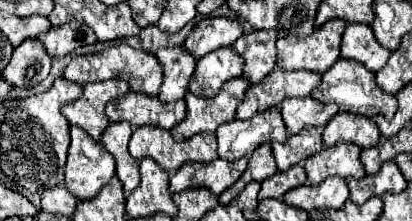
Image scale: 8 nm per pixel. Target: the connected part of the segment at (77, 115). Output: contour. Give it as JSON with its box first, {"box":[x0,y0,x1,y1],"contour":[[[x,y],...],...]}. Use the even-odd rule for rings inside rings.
{"box":[63,79,129,141],"contour":[[[109,79],[101,83],[87,83],[83,85],[83,95],[63,107],[63,115],[69,125],[77,125],[87,131],[95,141],[101,139],[101,133],[109,125],[105,117],[105,105],[117,97],[129,93],[129,85],[121,79]]]}

